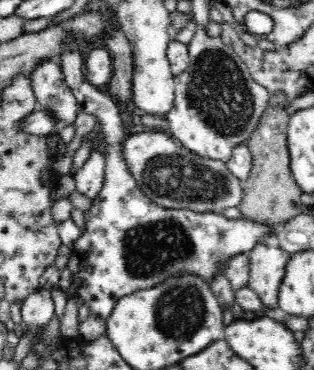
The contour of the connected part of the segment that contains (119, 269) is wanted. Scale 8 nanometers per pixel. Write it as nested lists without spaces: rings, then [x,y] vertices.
[[[72,32],[63,35],[61,51],[60,63],[66,84],[72,88],[79,110],[98,119],[100,134],[106,141],[104,189],[92,200],[90,209],[83,213],[85,229],[71,248],[73,253],[56,285],[68,300],[76,298],[78,306],[87,306],[92,316],[97,315],[106,322],[118,299],[124,295],[148,289],[162,283],[166,277],[180,273],[195,273],[210,282],[216,273],[225,271],[225,263],[232,255],[249,252],[258,242],[273,240],[282,225],[276,227],[246,216],[228,219],[222,213],[164,209],[148,199],[137,189],[120,157],[124,135],[118,102],[101,93],[87,79],[80,43]]]

